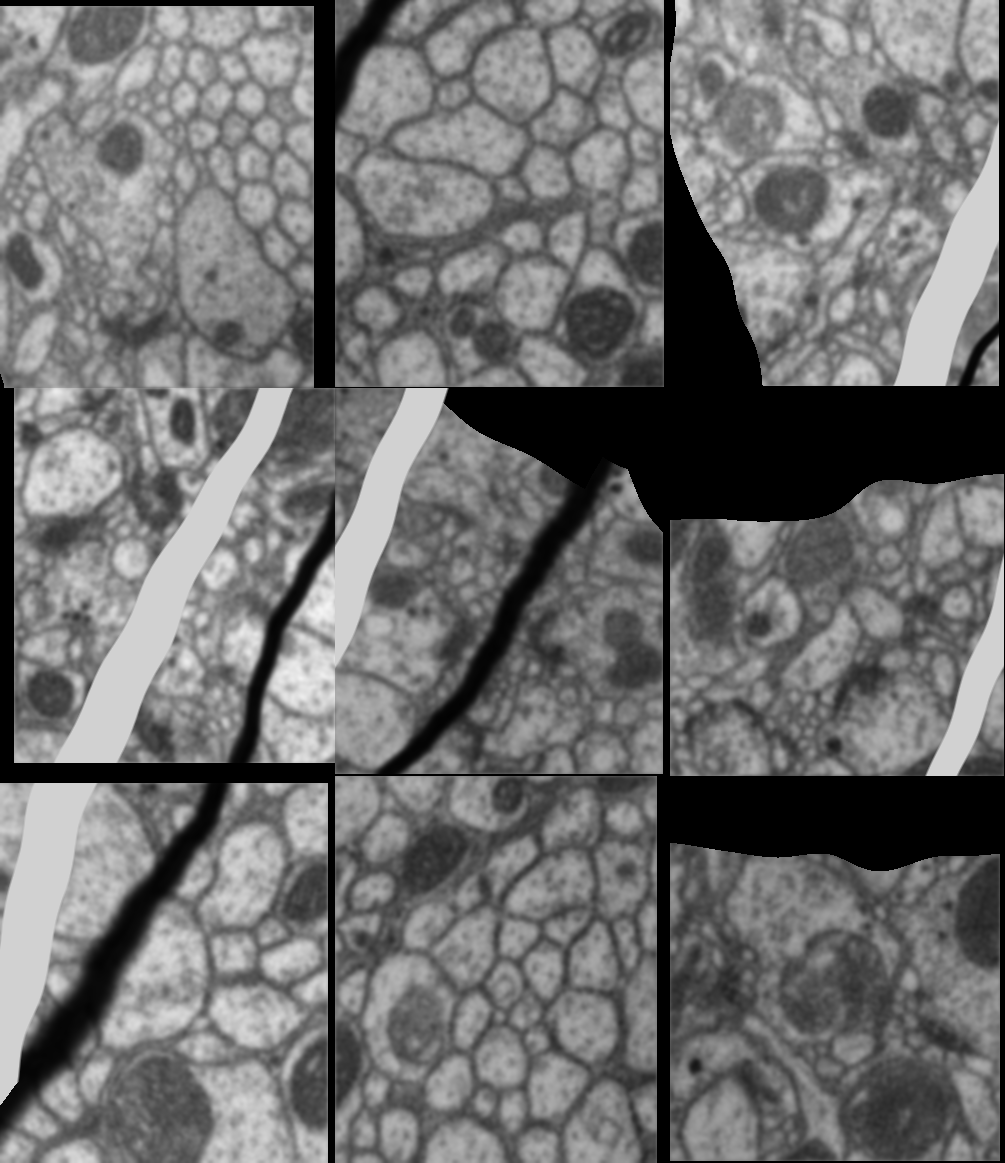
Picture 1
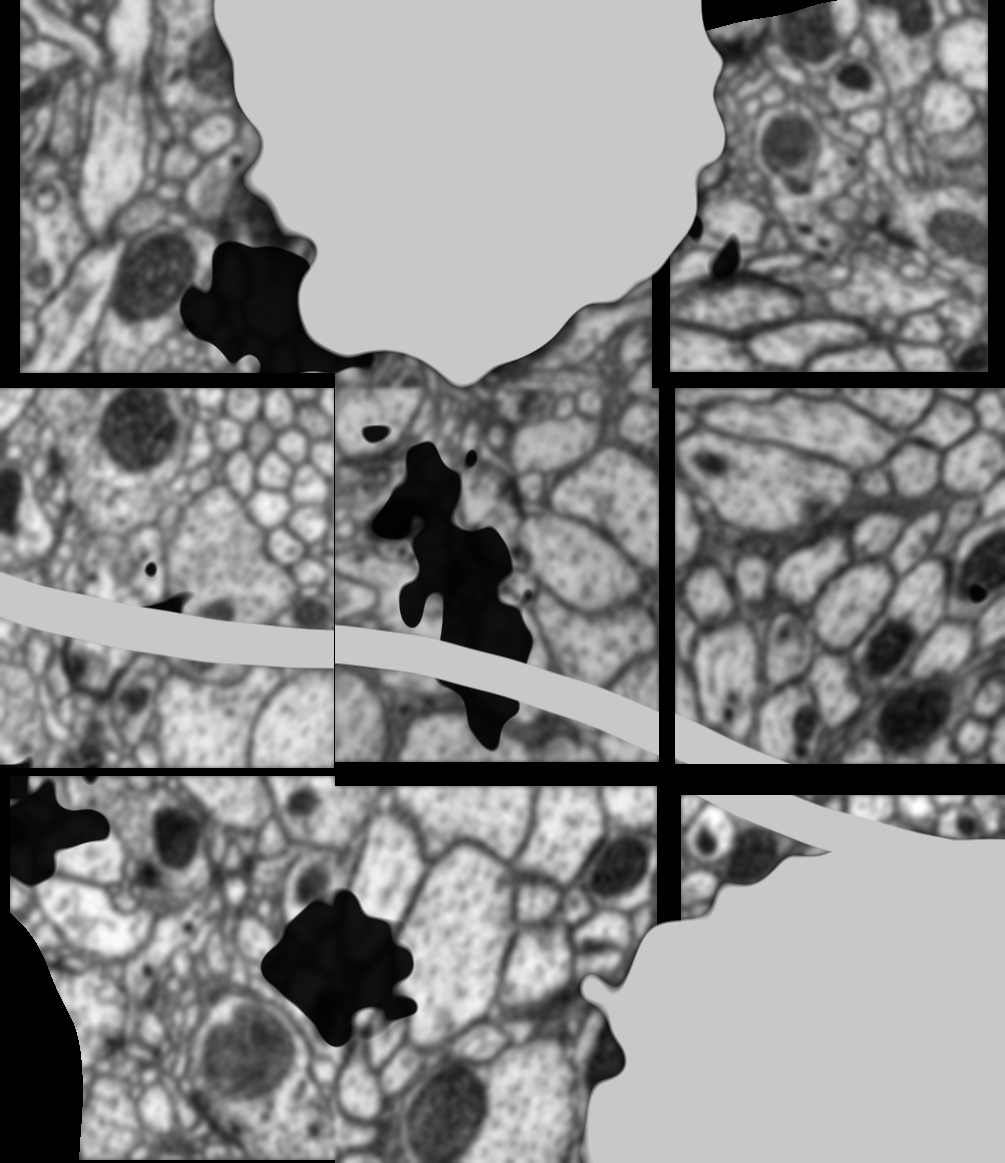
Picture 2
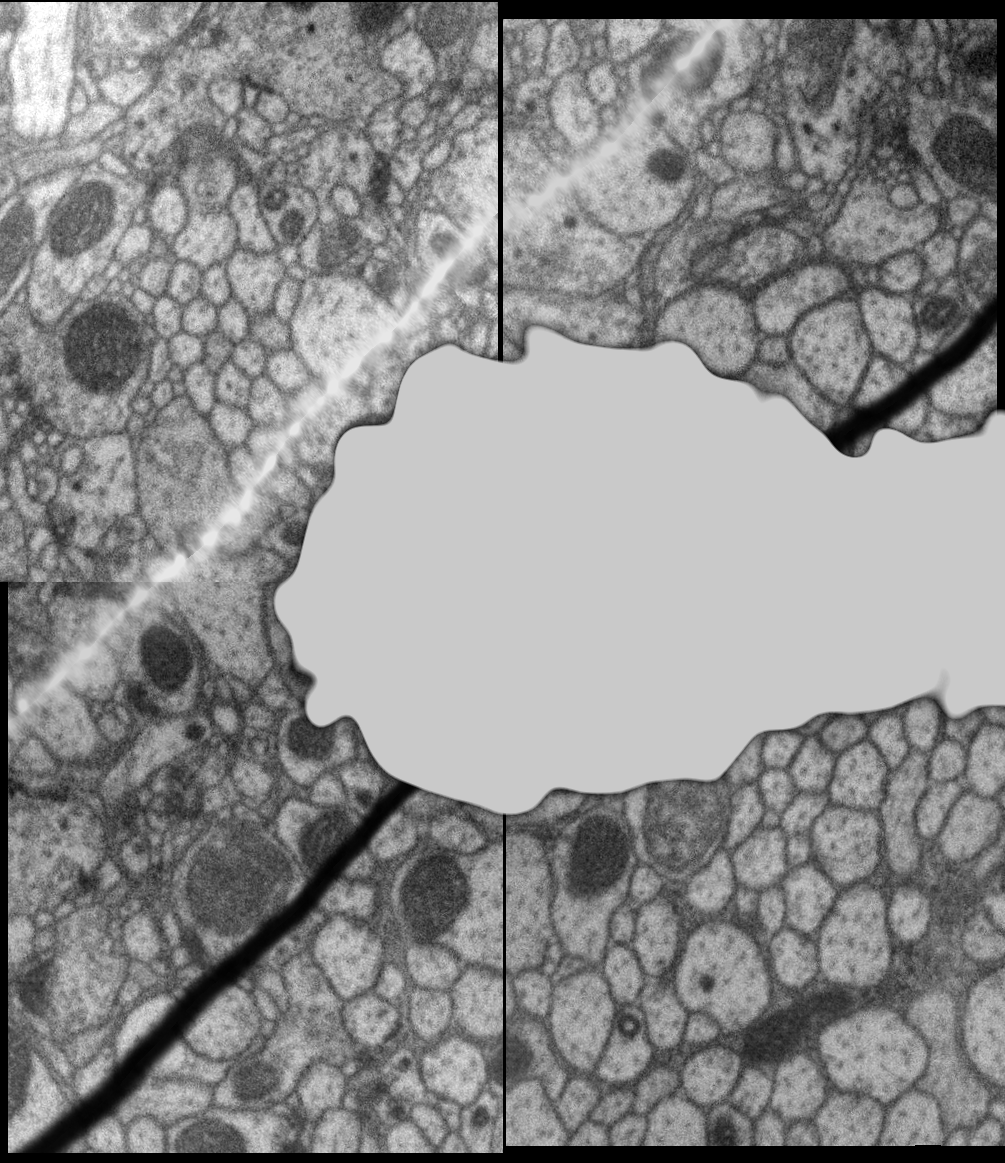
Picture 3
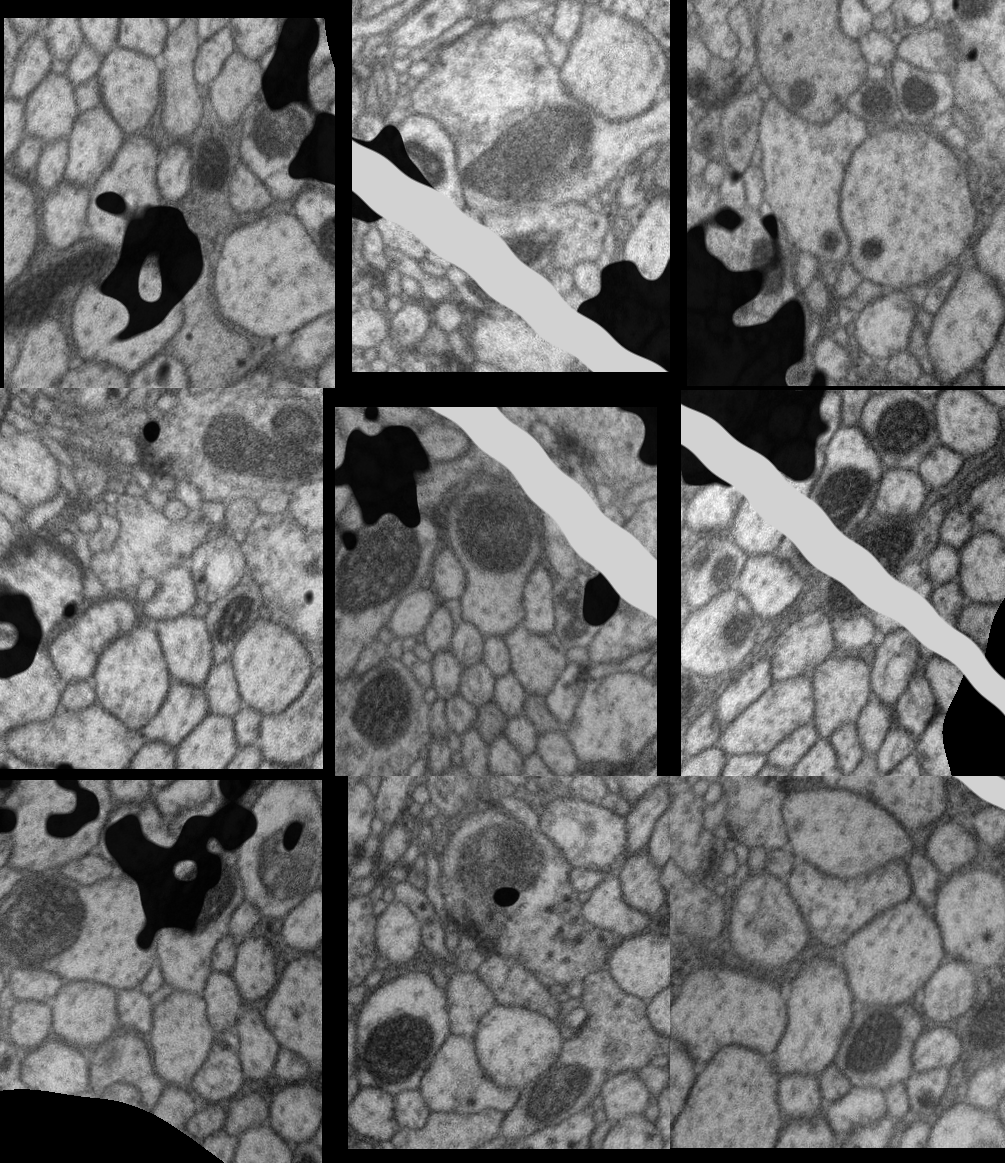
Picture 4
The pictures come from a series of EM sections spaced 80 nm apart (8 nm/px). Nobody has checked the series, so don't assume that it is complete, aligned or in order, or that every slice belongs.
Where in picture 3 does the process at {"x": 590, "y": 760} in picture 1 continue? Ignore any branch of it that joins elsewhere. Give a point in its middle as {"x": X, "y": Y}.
{"x": 940, "y": 256}

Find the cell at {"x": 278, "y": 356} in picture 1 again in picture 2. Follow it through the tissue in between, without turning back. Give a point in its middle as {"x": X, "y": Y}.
{"x": 205, "y": 735}

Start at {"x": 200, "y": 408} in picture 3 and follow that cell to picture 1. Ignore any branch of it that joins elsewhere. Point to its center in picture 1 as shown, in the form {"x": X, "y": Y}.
{"x": 219, "y": 159}

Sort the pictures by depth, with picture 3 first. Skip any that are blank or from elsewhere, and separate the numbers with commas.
3, 2, 4, 1

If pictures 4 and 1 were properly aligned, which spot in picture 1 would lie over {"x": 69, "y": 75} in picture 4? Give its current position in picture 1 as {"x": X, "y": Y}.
{"x": 516, "y": 1019}

